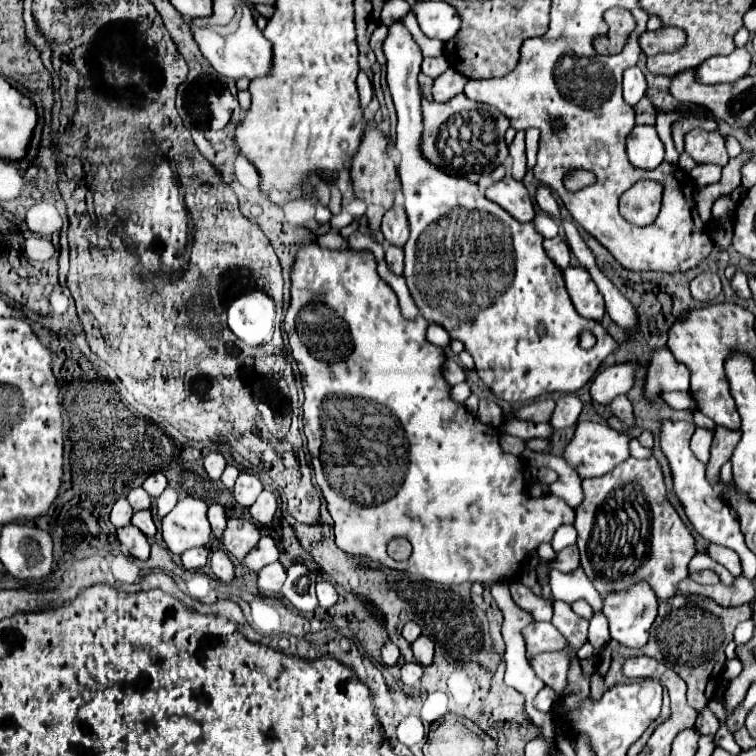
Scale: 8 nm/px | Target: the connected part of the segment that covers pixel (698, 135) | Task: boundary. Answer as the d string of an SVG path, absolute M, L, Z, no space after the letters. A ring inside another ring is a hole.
M691 130L685 136L685 152L697 162L697 164L719 164L725 166L729 161L725 138L719 132L707 132L707 130Z

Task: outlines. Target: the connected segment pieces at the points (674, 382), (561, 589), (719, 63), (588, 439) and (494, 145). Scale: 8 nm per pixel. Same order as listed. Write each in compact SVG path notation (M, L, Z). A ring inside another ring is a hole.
M661 348L653 352L653 360L649 364L645 398L653 400L655 396L671 390L689 390L689 370L679 364L667 348Z
M581 568L573 570L573 572L559 572L559 570L551 570L551 592L555 600L563 600L573 604L575 600L585 600L591 604L593 612L601 612L601 604L603 598L599 596L599 592L593 588L593 584L589 582L589 578L585 576L585 572Z
M735 48L727 56L711 56L697 68L697 80L703 84L735 82L741 76L747 76L751 68L751 54L747 48Z
M579 422L573 440L567 444L565 448L565 460L577 468L577 472L583 478L591 478L591 476L603 476L605 472L613 470L617 464L625 462L631 454L629 454L629 442L631 436L625 432L617 432L613 428L609 428L607 424L595 424L595 422Z
M457 94L449 102L443 102L443 104L427 102L427 100L423 100L421 104L423 104L423 124L425 124L421 150L423 150L423 156L427 160L431 160L433 164L437 164L443 172L451 172L453 176L467 176L469 180L477 182L481 178L481 174L493 172L497 166L507 162L509 150L505 144L505 132L509 128L509 118L505 114L501 114L497 108L493 108L489 104L477 104L475 100L469 100L465 94ZM447 120L449 120L449 130L439 130Z

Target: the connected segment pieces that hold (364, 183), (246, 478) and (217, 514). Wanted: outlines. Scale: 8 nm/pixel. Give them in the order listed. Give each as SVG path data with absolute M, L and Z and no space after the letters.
M367 124L367 128L365 128L363 142L361 142L361 146L359 146L359 150L353 158L353 164L351 164L351 178L353 178L355 196L365 200L365 204L367 204L367 214L365 216L371 224L371 230L379 230L383 214L393 206L393 194L387 192L387 182L397 178L397 166L387 156L385 136L379 130L375 130L373 124Z
M241 472L235 486L233 486L233 498L237 500L237 504L249 508L257 500L261 490L263 490L263 486L255 474Z
M211 504L207 516L209 516L209 524L211 524L211 530L213 530L215 538L221 538L223 530L225 530L225 524L227 524L225 508L221 504Z

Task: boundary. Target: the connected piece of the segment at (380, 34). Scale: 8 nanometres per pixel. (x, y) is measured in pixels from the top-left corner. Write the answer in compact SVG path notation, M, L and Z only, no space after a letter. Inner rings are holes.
M379 26L379 28L373 32L373 36L371 36L371 48L373 48L373 52L375 52L379 64L385 62L385 58L383 58L383 48L381 48L385 36L387 36L387 26Z

